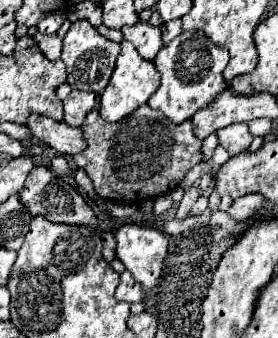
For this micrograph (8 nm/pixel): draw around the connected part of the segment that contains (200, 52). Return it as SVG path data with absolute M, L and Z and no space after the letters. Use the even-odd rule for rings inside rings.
M182 32L172 42L162 46L154 58L156 70L162 74L160 88L150 96L148 106L160 110L174 124L182 124L192 118L196 110L204 108L212 98L226 88L222 70L228 64L228 52L214 46L202 32Z

